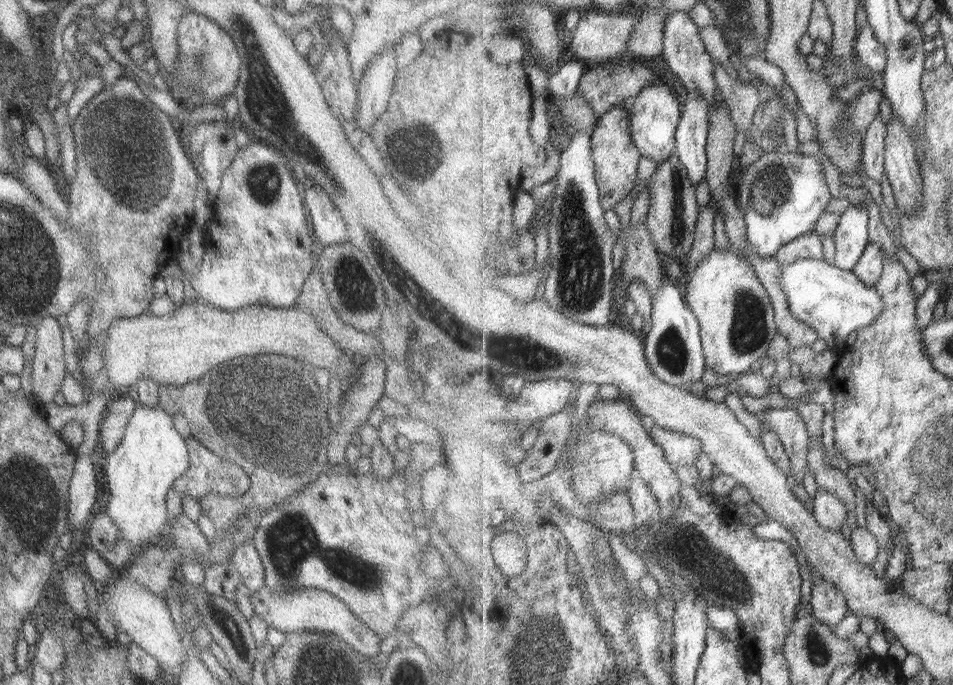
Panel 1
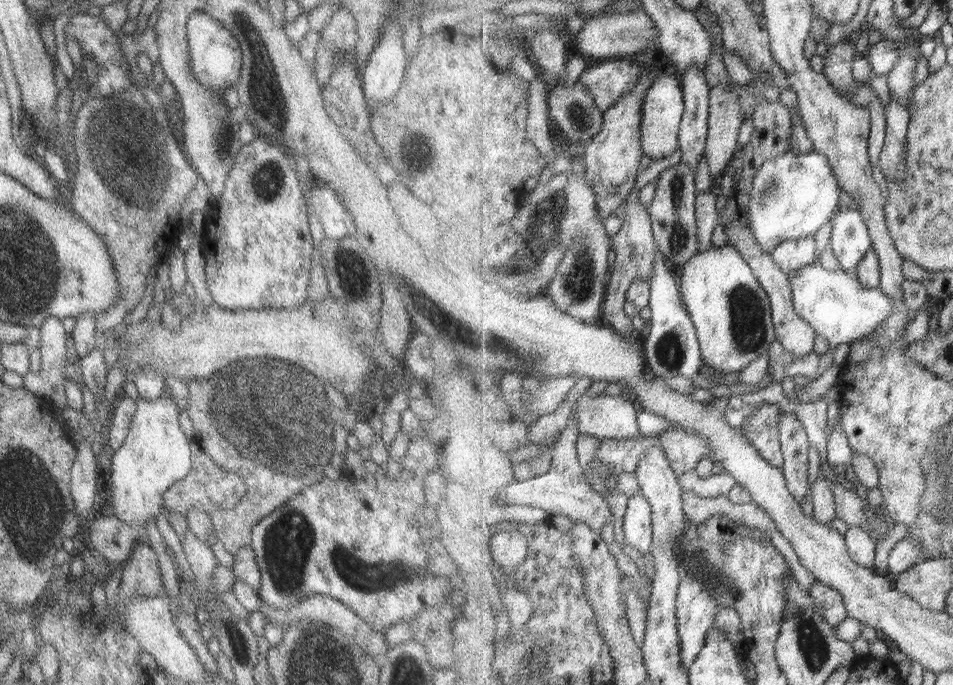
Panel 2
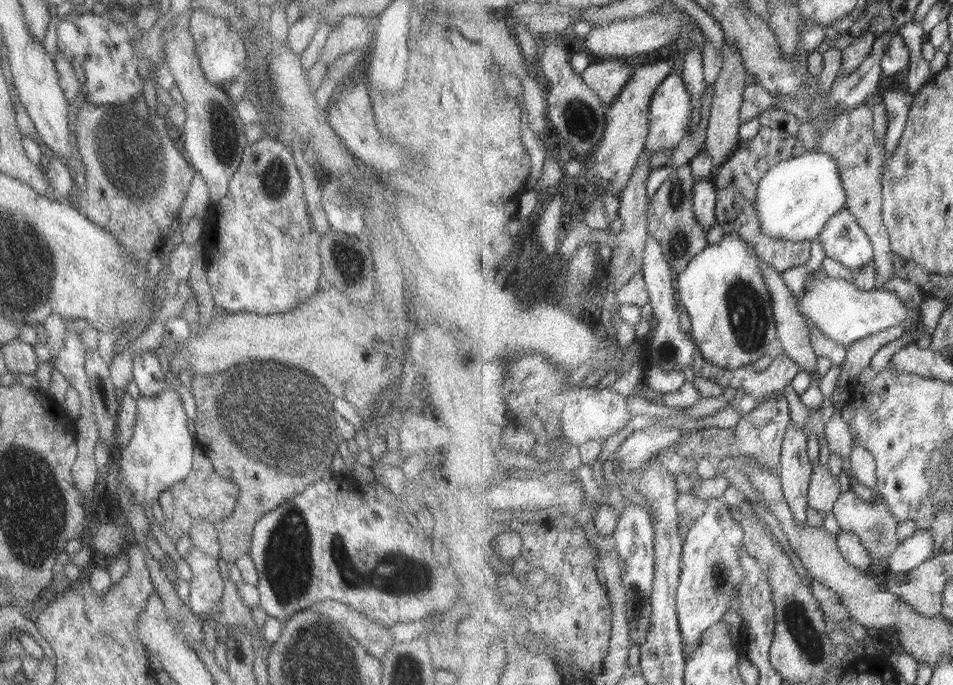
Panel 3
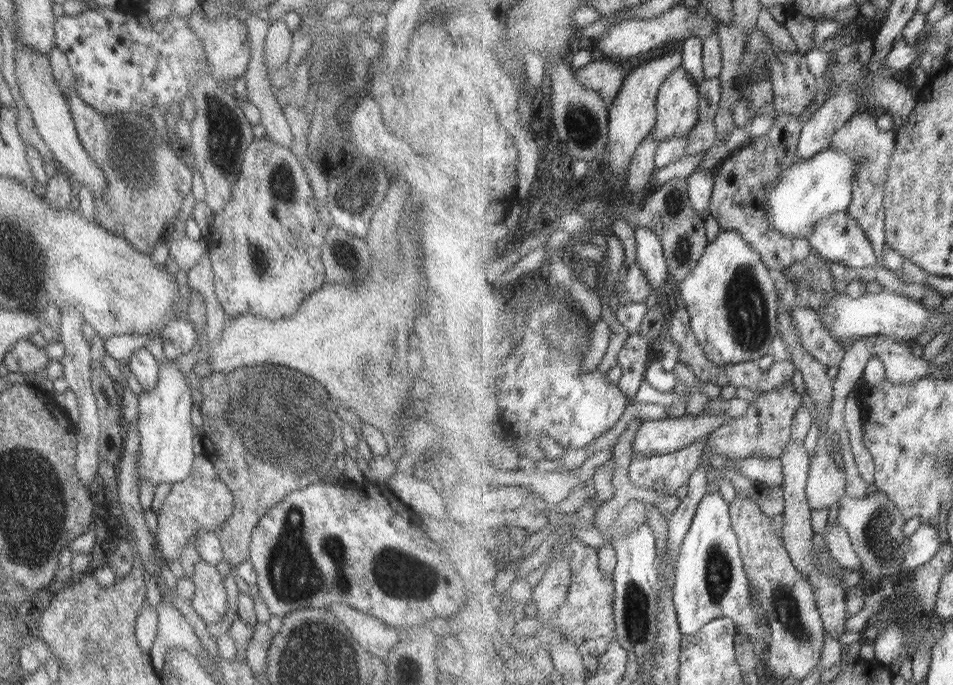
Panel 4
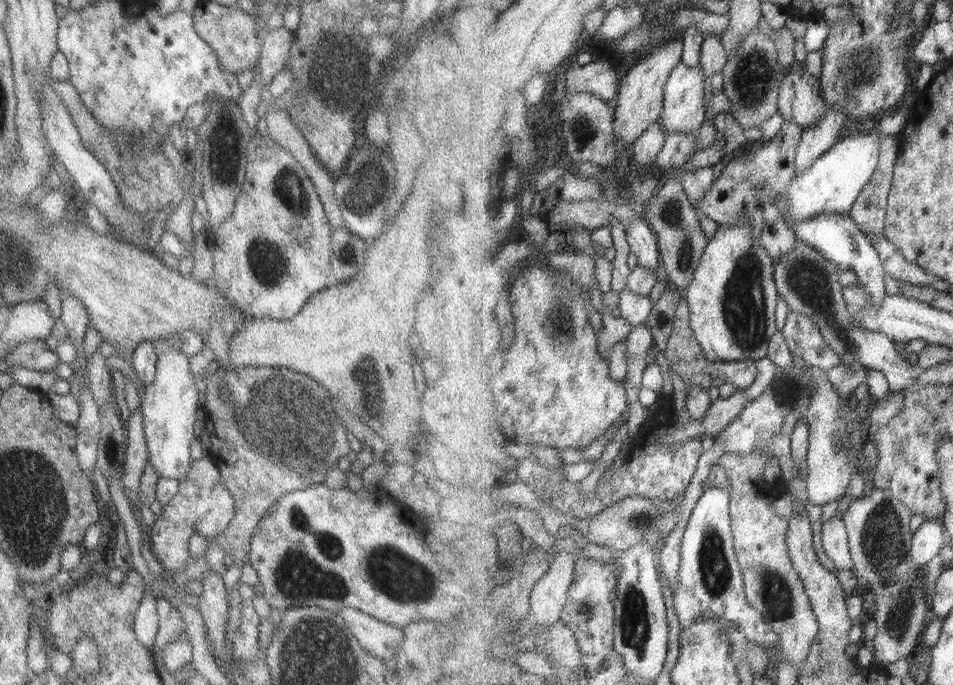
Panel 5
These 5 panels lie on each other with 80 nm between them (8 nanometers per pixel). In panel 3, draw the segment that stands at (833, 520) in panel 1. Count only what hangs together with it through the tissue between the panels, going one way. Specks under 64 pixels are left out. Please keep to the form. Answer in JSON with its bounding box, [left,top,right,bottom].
[810,463,841,515]

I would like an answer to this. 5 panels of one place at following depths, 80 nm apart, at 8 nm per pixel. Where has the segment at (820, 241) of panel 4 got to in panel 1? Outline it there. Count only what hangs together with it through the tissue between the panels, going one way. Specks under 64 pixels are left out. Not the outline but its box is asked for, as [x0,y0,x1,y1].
[833,205,869,271]

